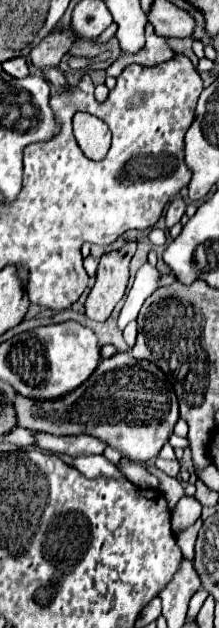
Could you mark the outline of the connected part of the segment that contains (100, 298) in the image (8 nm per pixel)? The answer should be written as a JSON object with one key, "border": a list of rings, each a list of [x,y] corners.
{"border":[[[126,243],[120,251],[106,253],[100,259],[100,265],[94,257],[86,257],[84,269],[92,279],[96,277],[96,285],[86,299],[86,315],[92,321],[106,321],[116,303],[124,297],[130,277],[130,259],[134,257],[134,253],[136,243]]]}

